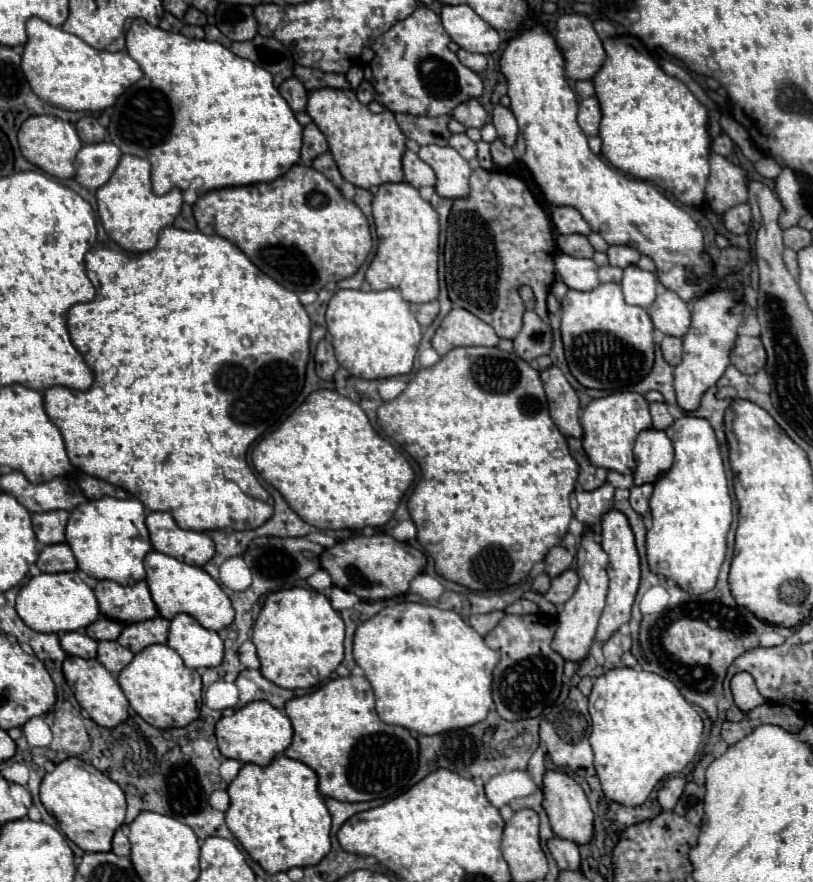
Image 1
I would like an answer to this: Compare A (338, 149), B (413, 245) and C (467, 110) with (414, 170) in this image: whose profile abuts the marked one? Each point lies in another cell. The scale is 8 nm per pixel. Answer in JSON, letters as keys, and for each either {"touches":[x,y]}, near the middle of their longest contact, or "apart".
{"A":{"touches":[401,164]},"B":{"touches":[409,182]},"C":"apart"}

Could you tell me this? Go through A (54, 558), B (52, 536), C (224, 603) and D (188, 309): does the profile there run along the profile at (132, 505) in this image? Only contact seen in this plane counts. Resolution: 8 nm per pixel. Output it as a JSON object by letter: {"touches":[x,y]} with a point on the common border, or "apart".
{"A":{"touches":[72,553]},"B":{"touches":[66,527]},"C":{"touches":[144,565]},"D":{"touches":[140,502]}}

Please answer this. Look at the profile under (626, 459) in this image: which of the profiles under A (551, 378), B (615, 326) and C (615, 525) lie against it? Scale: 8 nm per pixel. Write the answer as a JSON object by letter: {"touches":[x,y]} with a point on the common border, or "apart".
{"A":{"touches":[581,424]},"B":{"touches":[619,391]},"C":"apart"}

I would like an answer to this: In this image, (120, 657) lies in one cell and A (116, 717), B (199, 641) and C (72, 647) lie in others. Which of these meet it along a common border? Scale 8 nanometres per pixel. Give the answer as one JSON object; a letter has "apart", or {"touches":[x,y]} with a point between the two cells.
{"A":{"touches":[104,667]},"B":"apart","C":{"touches":[97,649]}}

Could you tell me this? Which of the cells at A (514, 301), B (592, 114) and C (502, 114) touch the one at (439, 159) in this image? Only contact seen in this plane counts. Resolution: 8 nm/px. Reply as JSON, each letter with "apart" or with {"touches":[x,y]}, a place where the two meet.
{"A":{"touches":[468,186]},"B":"apart","C":"apart"}

